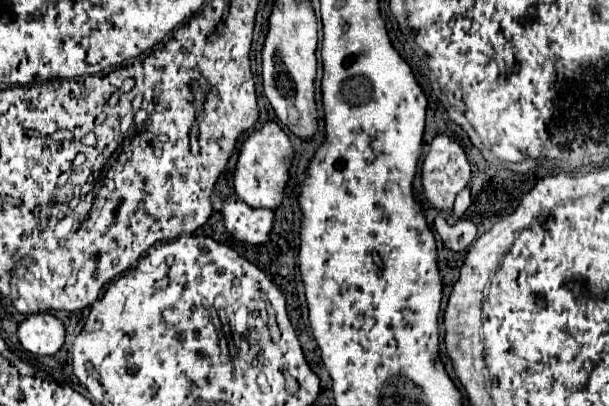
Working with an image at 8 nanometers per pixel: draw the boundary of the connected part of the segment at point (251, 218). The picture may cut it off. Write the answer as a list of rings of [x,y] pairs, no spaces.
[[[230,194],[222,202],[222,216],[226,230],[238,240],[246,244],[264,244],[268,242],[268,234],[272,230],[274,212],[266,208],[250,208],[236,194]]]

